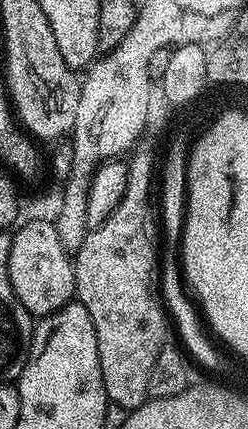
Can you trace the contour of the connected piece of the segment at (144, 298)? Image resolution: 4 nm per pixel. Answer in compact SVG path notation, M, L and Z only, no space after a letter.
M132 150L129 158L126 160L127 184L125 185L125 193L121 197L117 209L113 209L113 213L109 213L109 217L105 217L105 221L101 221L101 225L88 230L87 236L83 238L83 243L80 245L79 250L74 252L73 255L75 265L75 299L83 304L83 308L89 313L89 317L93 317L93 329L97 333L97 357L101 361L101 381L105 385L107 401L108 403L121 405L128 413L147 402L149 398L147 394L147 390L149 389L149 373L153 373L153 365L157 365L157 353L161 353L161 349L169 341L169 335L167 335L169 312L164 300L162 298L159 300L159 295L161 296L161 243L157 238L157 215L153 210L153 187L151 191L151 174L154 171L156 174L157 163L151 160L149 152L139 150Z

